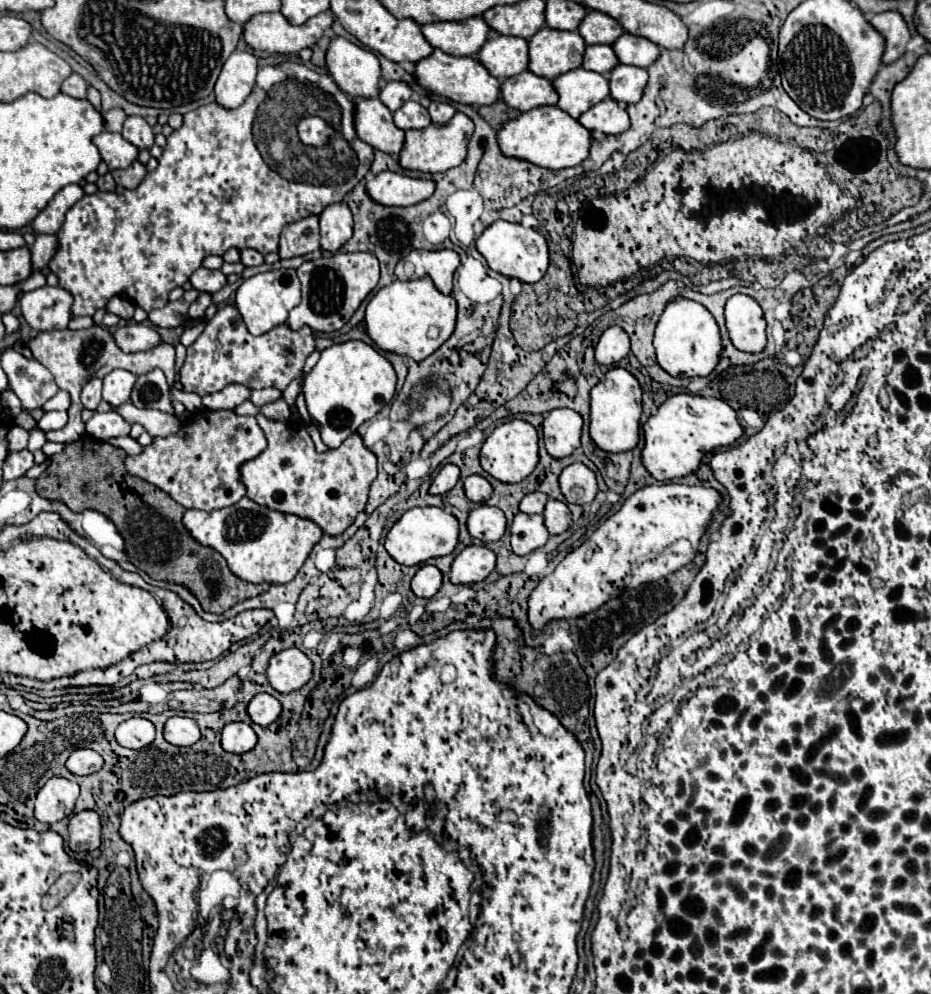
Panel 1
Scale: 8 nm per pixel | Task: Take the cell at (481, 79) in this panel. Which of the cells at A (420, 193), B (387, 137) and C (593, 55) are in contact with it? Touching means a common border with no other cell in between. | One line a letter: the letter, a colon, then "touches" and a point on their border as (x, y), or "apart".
A: apart
B: apart
C: apart

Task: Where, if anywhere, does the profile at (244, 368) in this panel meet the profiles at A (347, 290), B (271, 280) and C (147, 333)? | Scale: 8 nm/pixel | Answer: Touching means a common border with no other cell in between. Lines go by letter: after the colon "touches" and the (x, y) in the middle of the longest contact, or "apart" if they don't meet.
A: touches (300, 327)
B: touches (247, 326)
C: apart

